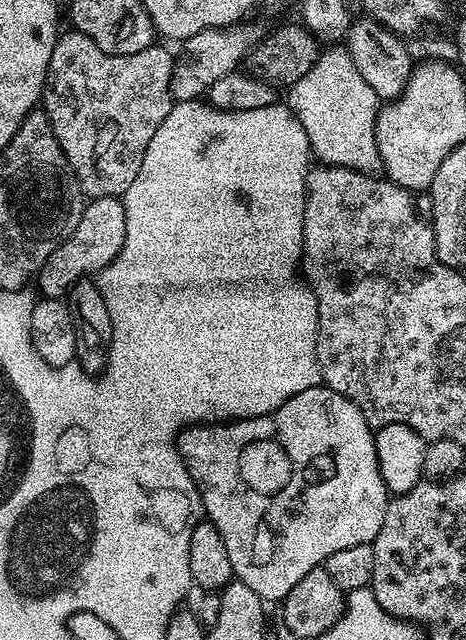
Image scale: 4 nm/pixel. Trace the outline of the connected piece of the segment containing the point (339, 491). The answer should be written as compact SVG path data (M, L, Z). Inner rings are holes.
M327 386L303 390L303 394L295 394L295 398L283 402L283 406L279 406L266 416L256 416L254 420L235 420L224 426L189 426L178 435L175 443L181 459L184 460L189 477L192 478L193 485L201 496L204 515L209 515L206 516L208 523L217 527L223 538L223 546L227 546L227 555L231 558L234 577L240 583L251 586L251 590L255 590L255 594L259 594L262 601L270 602L269 600L273 599L276 601L286 596L291 586L295 586L295 582L299 582L299 578L303 578L303 574L309 572L311 566L324 565L325 556L331 554L334 548L372 541L381 525L383 509L391 499L390 493L382 484L379 462L375 459L374 435L374 429L367 426L365 415L357 411L357 407L351 404L346 396L340 396Z

